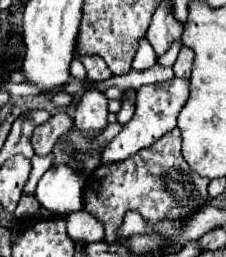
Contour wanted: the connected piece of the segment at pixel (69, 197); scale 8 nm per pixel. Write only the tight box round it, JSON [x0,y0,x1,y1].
[35,164,83,216]

